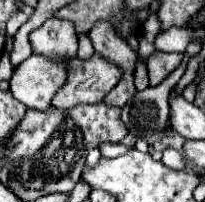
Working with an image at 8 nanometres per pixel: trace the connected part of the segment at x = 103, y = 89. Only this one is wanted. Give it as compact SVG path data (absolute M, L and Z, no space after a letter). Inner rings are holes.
M97 54L91 60L71 58L67 62L67 80L57 90L51 104L67 110L83 102L101 102L119 80L121 70Z

